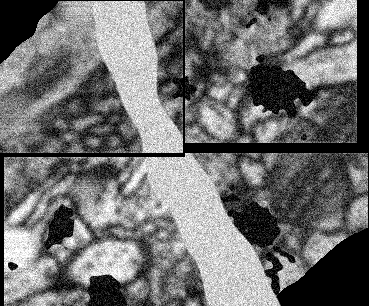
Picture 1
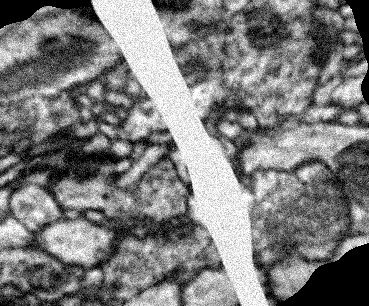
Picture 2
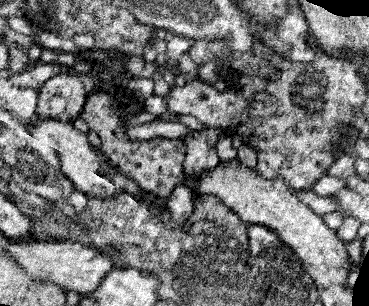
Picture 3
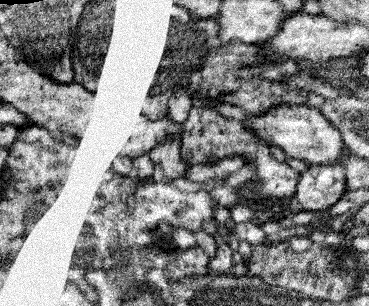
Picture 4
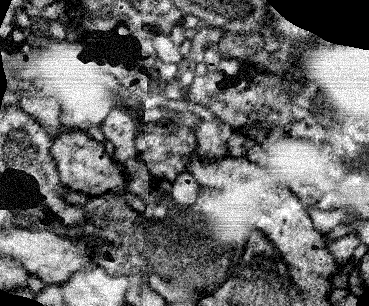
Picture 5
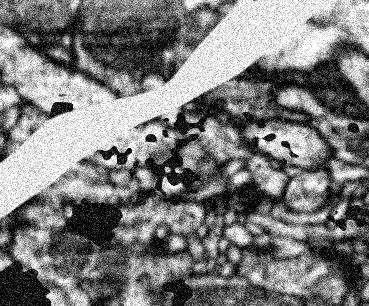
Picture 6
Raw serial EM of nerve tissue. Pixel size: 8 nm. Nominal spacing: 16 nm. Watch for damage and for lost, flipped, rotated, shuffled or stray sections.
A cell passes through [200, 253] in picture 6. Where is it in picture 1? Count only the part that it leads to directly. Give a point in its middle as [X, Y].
[111, 104]

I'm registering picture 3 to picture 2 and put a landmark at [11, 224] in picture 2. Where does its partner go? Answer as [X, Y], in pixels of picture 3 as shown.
[28, 95]

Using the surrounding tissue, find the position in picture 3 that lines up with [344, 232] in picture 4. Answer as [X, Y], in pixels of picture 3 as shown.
[39, 43]

